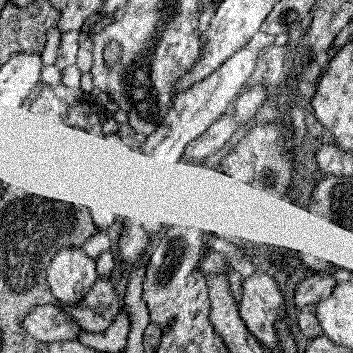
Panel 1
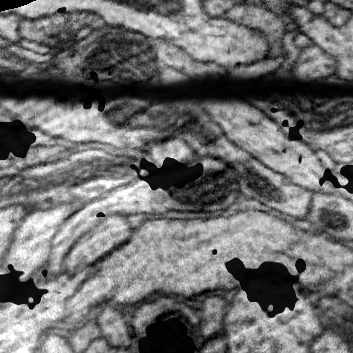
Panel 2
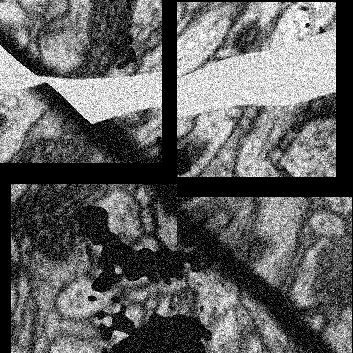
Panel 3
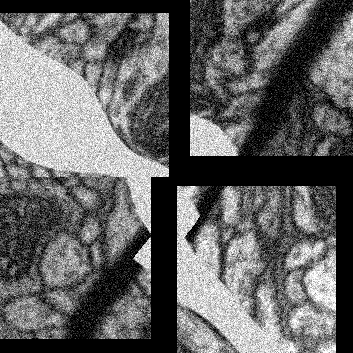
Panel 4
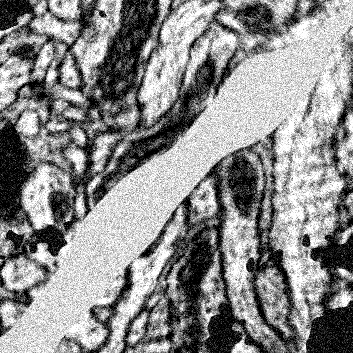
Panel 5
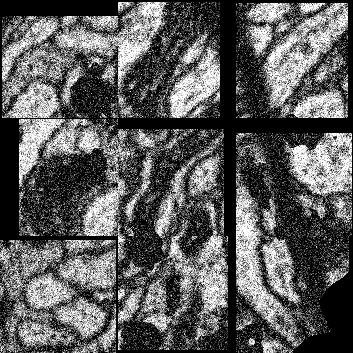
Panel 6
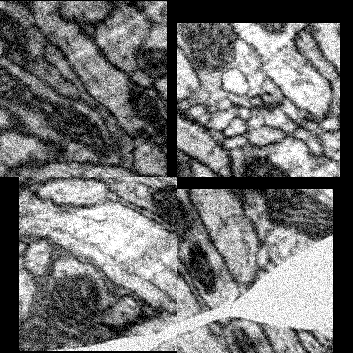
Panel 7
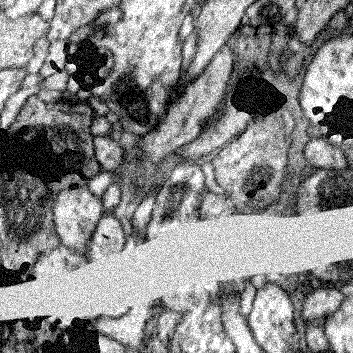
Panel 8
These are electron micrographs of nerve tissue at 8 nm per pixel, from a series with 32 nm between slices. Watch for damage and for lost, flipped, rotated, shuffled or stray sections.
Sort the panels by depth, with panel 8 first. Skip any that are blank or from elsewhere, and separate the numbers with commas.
8, 1, 4, 3, 6, 5, 2, 7

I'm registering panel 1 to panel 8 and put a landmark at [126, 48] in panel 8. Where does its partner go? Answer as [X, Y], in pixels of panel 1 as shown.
[137, 38]

